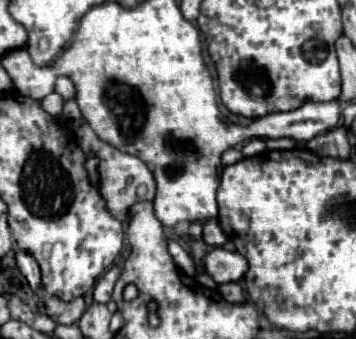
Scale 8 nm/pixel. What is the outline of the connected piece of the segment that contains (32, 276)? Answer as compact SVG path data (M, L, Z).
M17 251L17 267L21 269L29 287L33 291L41 291L41 273L39 273L37 261L31 255L27 255L25 251Z

